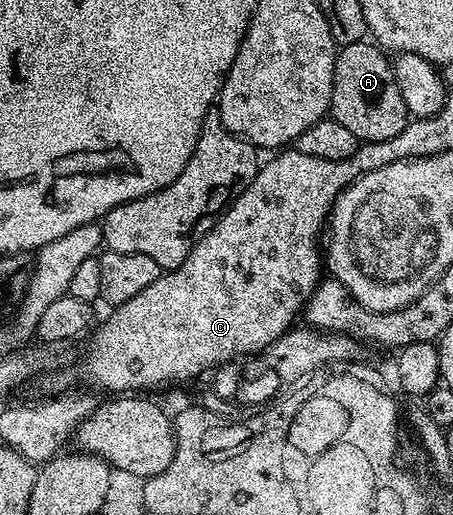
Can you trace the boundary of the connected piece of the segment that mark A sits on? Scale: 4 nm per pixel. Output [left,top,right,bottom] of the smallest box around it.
[329,41,411,143]

